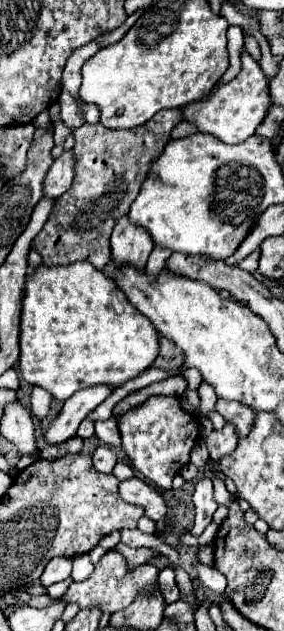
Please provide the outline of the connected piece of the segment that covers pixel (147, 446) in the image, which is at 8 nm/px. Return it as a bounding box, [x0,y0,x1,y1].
[118,397,198,489]

